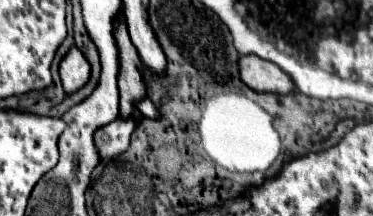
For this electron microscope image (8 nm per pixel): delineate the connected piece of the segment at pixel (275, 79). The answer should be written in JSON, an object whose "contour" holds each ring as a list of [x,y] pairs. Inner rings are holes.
{"contour":[[[240,56],[238,60],[242,82],[258,92],[288,94],[294,90],[292,80],[274,64],[258,60],[258,56]]]}

